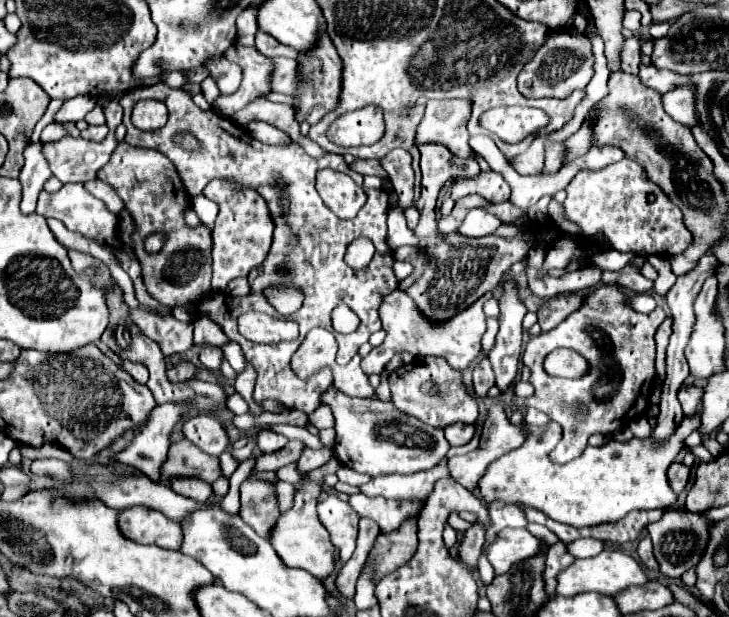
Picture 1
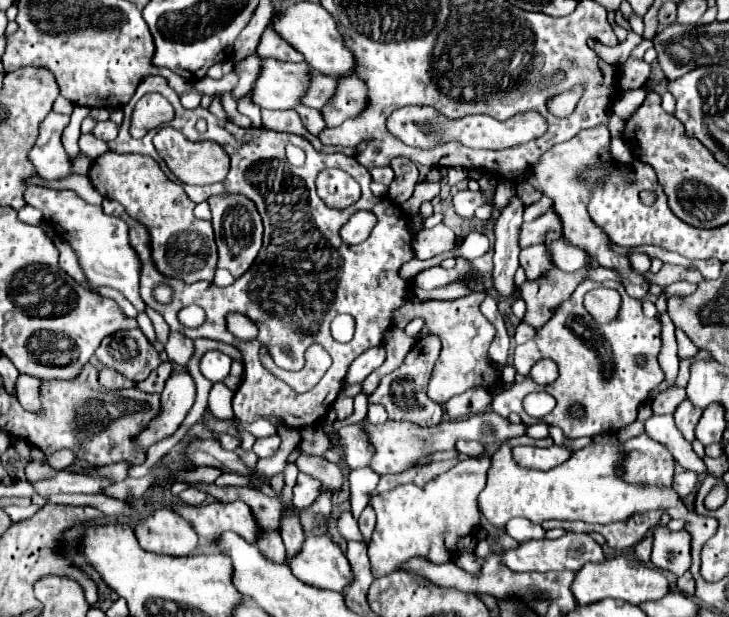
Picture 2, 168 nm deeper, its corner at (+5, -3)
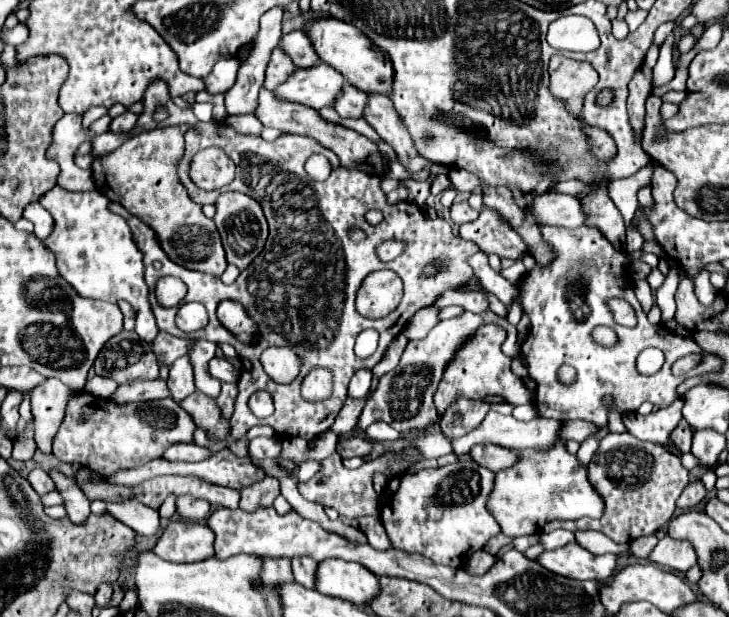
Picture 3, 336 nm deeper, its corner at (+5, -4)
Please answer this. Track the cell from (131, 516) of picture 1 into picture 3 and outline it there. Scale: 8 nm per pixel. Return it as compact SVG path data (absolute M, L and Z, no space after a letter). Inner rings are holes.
M171 517L159 535L153 553L171 563L195 563L213 557L213 531L201 523Z

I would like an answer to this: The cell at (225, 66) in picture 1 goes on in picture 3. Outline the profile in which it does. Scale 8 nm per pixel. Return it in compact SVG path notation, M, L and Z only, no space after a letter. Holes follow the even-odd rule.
M275 47L275 51L271 53L269 65L267 65L267 79L263 83L263 87L267 87L269 91L275 89L281 81L285 81L297 67L291 63L291 59L279 49Z

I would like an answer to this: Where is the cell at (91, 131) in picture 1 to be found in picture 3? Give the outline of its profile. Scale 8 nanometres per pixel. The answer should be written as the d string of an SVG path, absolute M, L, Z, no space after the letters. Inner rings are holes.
M127 111L127 113L123 113L123 115L119 115L119 117L115 117L111 121L109 131L113 131L113 133L127 133L127 131L131 131L135 127L135 121L137 121L137 115Z

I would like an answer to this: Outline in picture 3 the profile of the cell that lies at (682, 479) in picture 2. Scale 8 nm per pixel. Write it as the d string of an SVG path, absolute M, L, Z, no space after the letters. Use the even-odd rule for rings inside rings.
M691 481L691 483L683 489L681 497L677 499L677 507L679 507L679 509L689 509L689 507L695 507L697 503L701 503L701 501L705 499L705 495L707 495L705 485L703 485L701 481Z

